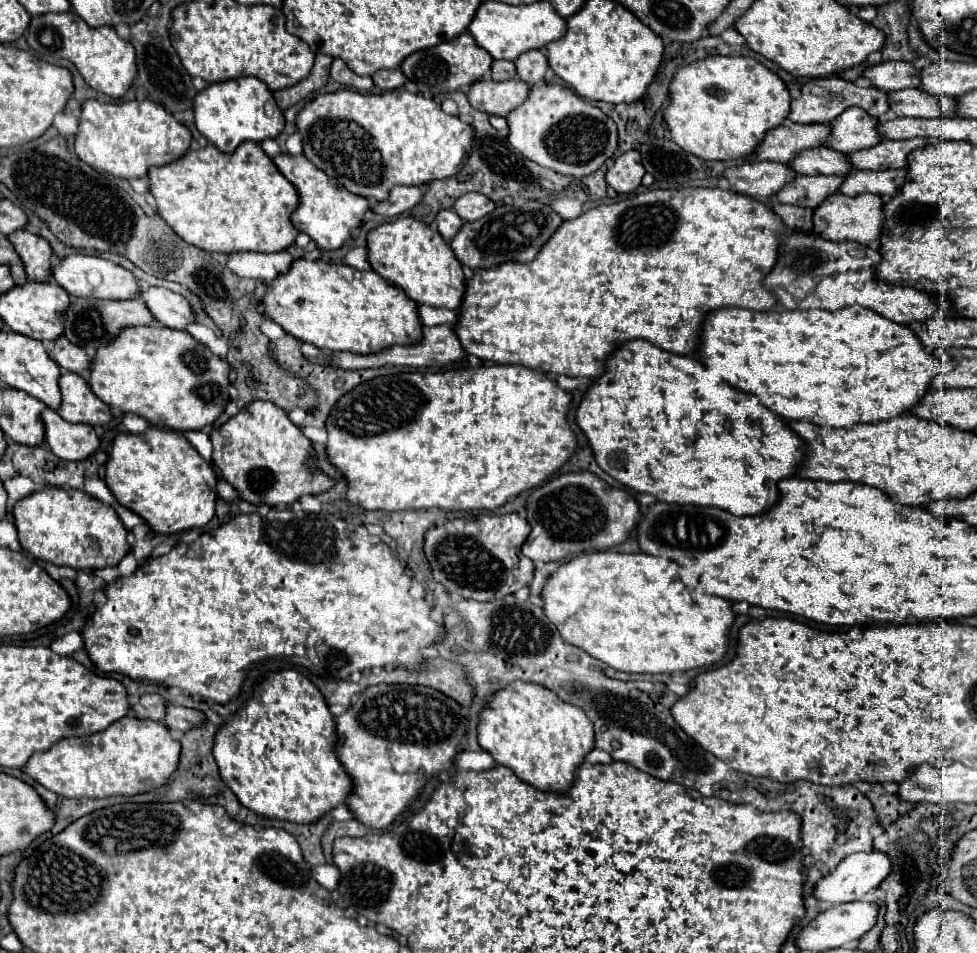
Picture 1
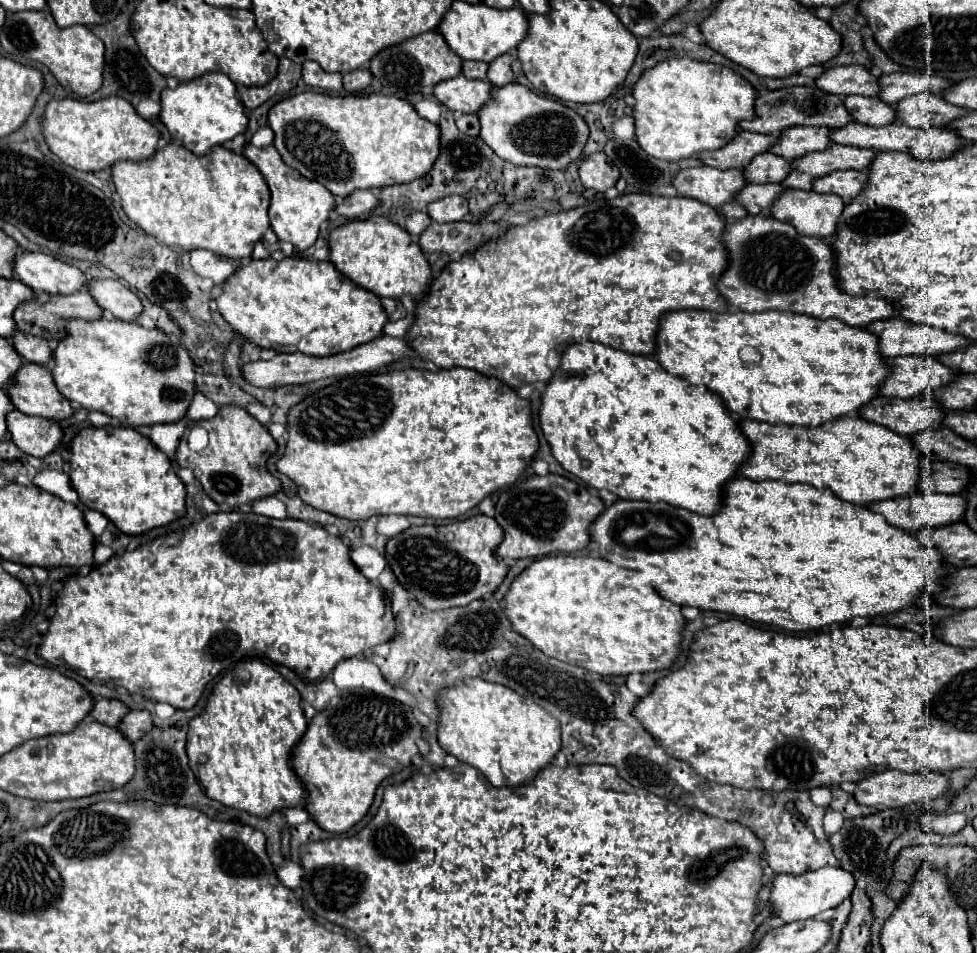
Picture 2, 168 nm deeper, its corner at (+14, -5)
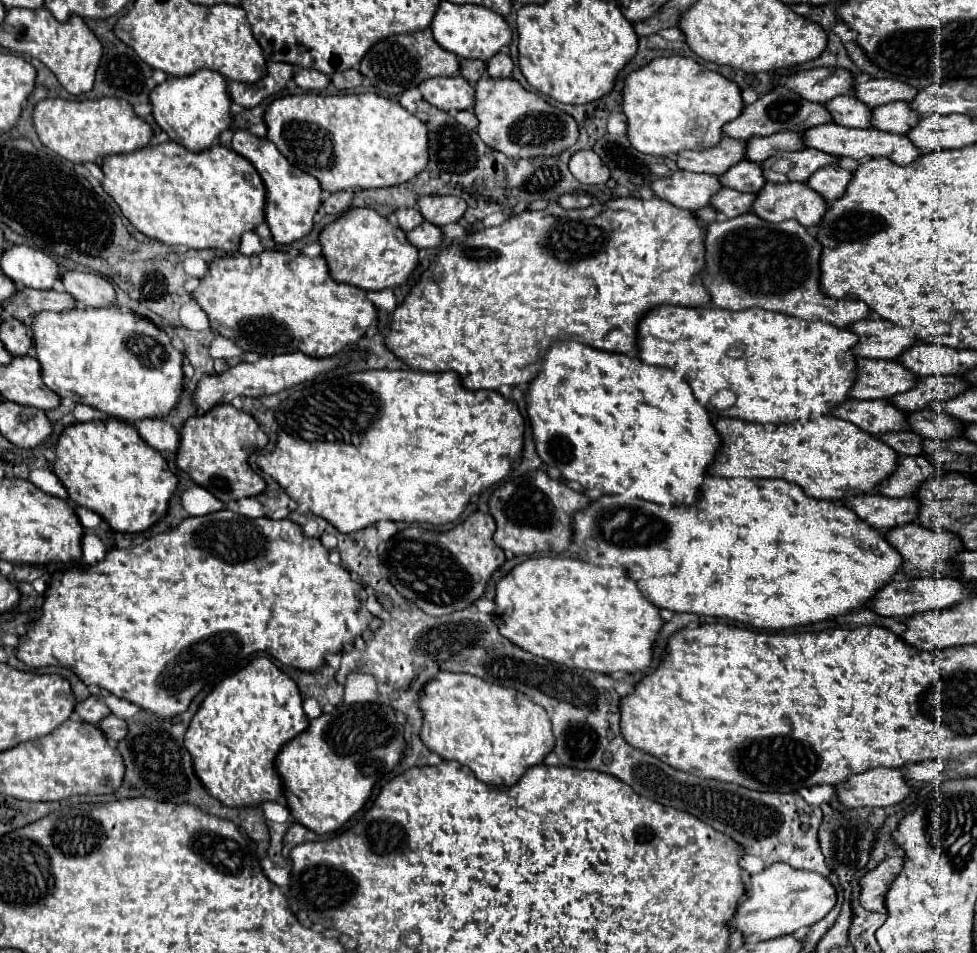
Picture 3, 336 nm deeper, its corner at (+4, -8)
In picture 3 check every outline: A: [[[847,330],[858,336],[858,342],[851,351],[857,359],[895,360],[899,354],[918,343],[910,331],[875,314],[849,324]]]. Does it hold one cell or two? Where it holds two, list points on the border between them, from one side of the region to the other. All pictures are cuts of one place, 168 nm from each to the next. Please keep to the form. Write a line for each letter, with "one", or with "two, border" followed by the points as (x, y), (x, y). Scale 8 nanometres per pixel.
A: one

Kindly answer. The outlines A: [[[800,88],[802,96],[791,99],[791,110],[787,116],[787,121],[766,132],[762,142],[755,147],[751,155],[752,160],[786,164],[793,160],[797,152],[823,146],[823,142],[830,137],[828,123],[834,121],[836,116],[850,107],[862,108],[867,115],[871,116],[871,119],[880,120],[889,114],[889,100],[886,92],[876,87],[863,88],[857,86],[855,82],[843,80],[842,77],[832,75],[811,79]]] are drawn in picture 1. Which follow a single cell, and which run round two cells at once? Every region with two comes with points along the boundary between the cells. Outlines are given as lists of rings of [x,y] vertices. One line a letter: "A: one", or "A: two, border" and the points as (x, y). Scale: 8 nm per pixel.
A: two, border (787, 121), (807, 123), (826, 125)

